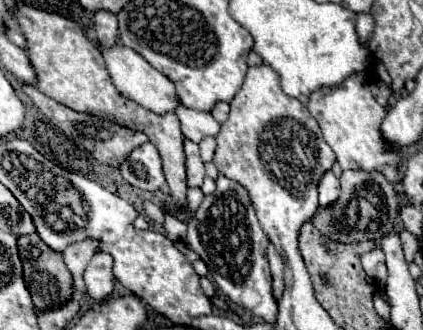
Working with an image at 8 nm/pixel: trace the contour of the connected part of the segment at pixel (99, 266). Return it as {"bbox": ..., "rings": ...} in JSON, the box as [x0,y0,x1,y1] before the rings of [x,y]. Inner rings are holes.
{"bbox":[85,250,115,300],"rings":[[[97,250],[85,268],[85,288],[93,300],[105,300],[115,286],[113,258],[105,250]]]}

